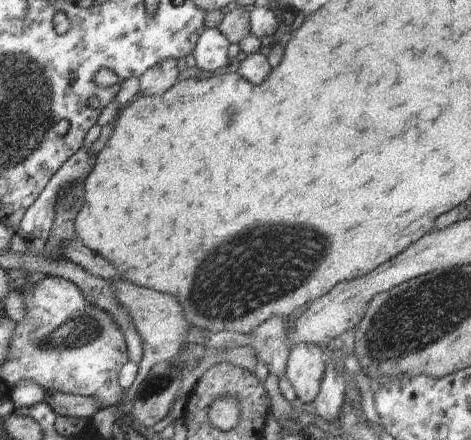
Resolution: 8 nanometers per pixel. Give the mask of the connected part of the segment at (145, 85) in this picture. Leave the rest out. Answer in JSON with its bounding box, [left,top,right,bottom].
[138,58,178,96]

